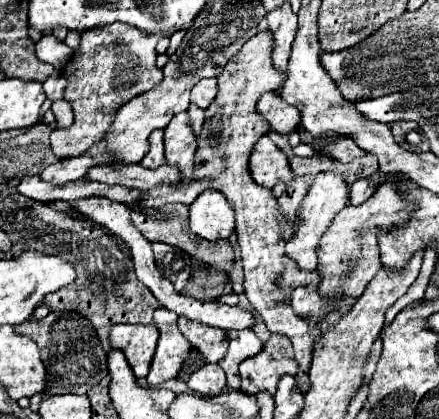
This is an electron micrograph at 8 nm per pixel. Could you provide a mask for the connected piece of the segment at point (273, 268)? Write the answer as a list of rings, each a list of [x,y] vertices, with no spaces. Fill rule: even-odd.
[[[258,30],[258,34],[252,36],[240,48],[240,52],[228,60],[228,66],[224,66],[224,70],[216,78],[218,94],[212,100],[212,104],[206,108],[206,120],[204,120],[202,132],[200,136],[196,136],[198,148],[194,156],[194,180],[190,186],[178,186],[178,166],[168,164],[154,170],[144,168],[140,164],[120,166],[120,170],[96,166],[88,170],[84,178],[94,182],[120,184],[120,186],[144,190],[144,194],[148,194],[148,198],[144,198],[144,206],[148,208],[160,208],[170,202],[192,204],[196,196],[206,188],[220,190],[236,212],[236,236],[238,236],[240,260],[244,268],[244,294],[254,306],[254,310],[262,316],[270,332],[278,332],[290,338],[296,354],[294,358],[300,364],[296,380],[302,392],[306,392],[312,348],[320,342],[320,332],[314,330],[310,322],[302,320],[292,312],[288,298],[292,288],[296,286],[302,286],[302,284],[318,286],[320,276],[316,270],[314,272],[298,270],[296,264],[284,254],[284,242],[292,238],[292,226],[284,218],[270,188],[256,184],[248,170],[252,146],[258,142],[260,136],[268,132],[268,122],[264,122],[264,118],[256,114],[256,100],[264,92],[280,90],[280,86],[284,84],[284,78],[286,74],[280,74],[280,70],[272,66],[272,34],[268,34],[268,30]],[[278,272],[282,272],[282,284],[276,282]]]

